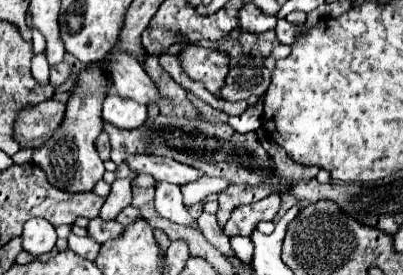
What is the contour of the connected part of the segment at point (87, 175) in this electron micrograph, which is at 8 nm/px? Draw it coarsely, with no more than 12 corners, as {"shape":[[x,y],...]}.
{"shape":[[102,66],[80,70],[62,126],[34,162],[52,186],[88,192],[104,176]]}

